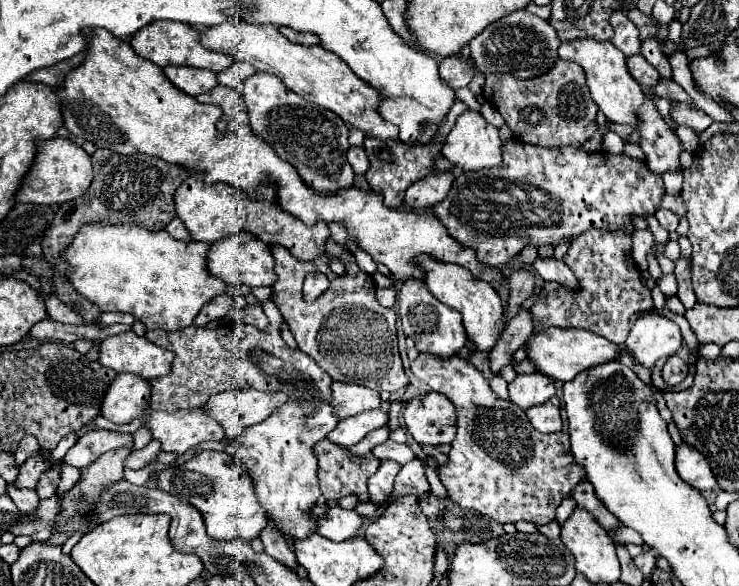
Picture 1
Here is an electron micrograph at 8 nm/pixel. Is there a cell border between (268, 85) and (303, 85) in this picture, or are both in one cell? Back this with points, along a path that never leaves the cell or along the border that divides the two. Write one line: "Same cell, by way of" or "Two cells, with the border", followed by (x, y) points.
Two cells, with the border (258, 71), (277, 76), (289, 90), (296, 92), (299, 96), (309, 100), (309, 102), (314, 102), (333, 112)

